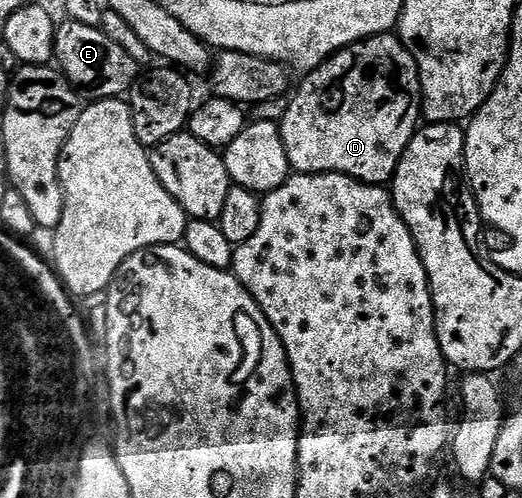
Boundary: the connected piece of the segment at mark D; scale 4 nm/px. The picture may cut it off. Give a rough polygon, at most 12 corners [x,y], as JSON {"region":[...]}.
{"region":[[397,33],[290,98],[291,167],[389,183],[422,118]]}

